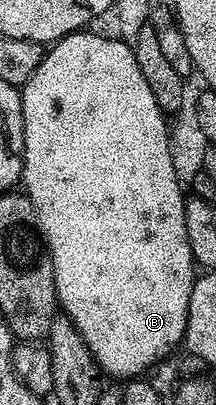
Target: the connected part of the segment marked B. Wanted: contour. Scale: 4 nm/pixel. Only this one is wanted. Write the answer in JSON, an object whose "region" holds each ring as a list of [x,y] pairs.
{"region":[[[92,30],[72,32],[70,35],[55,41],[55,43],[45,51],[44,61],[34,70],[34,74],[31,78],[22,85],[22,95],[20,98],[22,102],[22,114],[24,115],[24,175],[22,177],[22,188],[26,195],[32,200],[32,205],[36,211],[36,223],[40,226],[40,234],[44,237],[48,255],[52,257],[52,269],[54,270],[54,282],[56,283],[56,298],[63,315],[69,316],[72,320],[72,325],[82,334],[86,346],[91,350],[92,356],[96,359],[97,366],[105,377],[124,376],[123,378],[140,378],[149,370],[154,369],[160,361],[163,361],[165,357],[169,355],[167,352],[170,351],[175,344],[179,345],[181,341],[183,341],[184,331],[186,330],[190,294],[192,293],[192,282],[194,279],[194,271],[192,272],[192,268],[194,269],[194,261],[192,259],[192,251],[190,250],[190,242],[186,238],[186,218],[184,217],[186,192],[184,193],[183,190],[180,189],[180,187],[182,187],[182,181],[176,176],[174,162],[171,161],[171,142],[169,140],[170,124],[164,121],[167,120],[165,113],[161,112],[158,102],[154,102],[154,94],[150,94],[150,86],[146,86],[146,78],[142,78],[142,70],[138,70],[138,62],[132,53],[131,43],[119,38],[113,38],[113,40],[111,40],[108,36],[95,36],[94,33],[88,31]]]}

